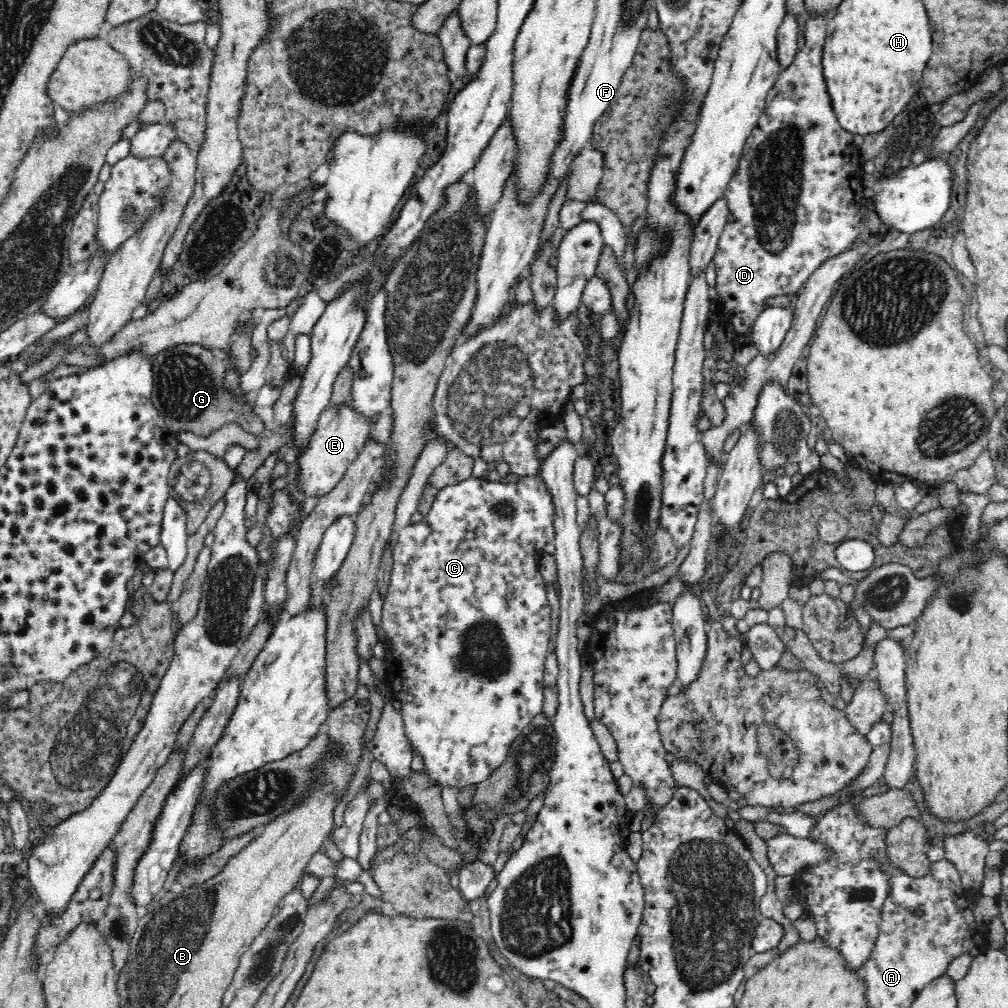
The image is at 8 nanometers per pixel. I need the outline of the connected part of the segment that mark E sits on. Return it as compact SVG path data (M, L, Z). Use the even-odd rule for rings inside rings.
M352 393L340 404L331 404L319 416L316 434L312 436L308 448L299 458L299 487L307 496L322 496L332 490L346 472L348 465L359 455L368 444L373 433L375 418L370 418L355 409Z

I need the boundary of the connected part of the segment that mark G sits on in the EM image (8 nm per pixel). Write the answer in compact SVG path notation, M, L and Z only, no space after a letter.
M246 330L231 344L232 358L229 356L228 360L213 351L192 344L172 346L152 357L154 387L151 401L166 426L175 434L181 430L192 430L194 435L208 437L227 423L237 423L254 436L267 433L260 417L247 415L246 407L238 405L232 395L222 389L228 364L238 364L244 372L250 369L252 332L253 330Z

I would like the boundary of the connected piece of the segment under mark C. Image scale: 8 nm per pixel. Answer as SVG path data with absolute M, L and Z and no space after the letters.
M540 475L521 477L513 483L470 477L458 484L448 484L440 488L428 512L423 515L422 522L418 524L408 522L396 536L393 546L392 576L381 612L381 624L386 636L384 659L387 662L386 672L394 696L401 702L400 711L410 748L412 752L422 756L423 770L426 770L430 782L434 782L440 789L444 786L464 789L471 784L479 785L488 780L505 761L508 750L518 734L528 729L530 721L536 715L543 714L544 688L549 687L544 672L547 654L552 644L553 610L547 598L546 584L538 568L543 546L555 540L552 516L554 516L552 495Z

